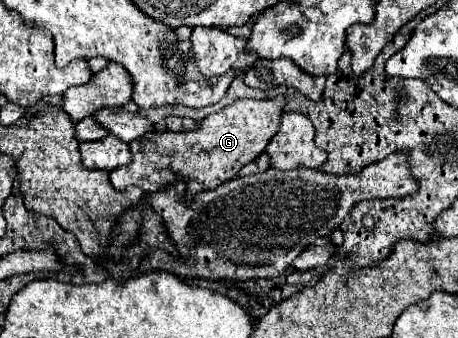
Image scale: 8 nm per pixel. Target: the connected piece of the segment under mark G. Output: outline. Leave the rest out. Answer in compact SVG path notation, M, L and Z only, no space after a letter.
M283 95L273 99L237 99L229 107L203 119L203 123L195 125L193 131L149 131L143 139L129 143L133 163L111 171L111 185L119 191L129 185L137 185L151 193L165 183L187 177L187 197L201 189L213 189L217 183L233 179L247 161L265 151L271 137L279 131L285 105L287 99Z

